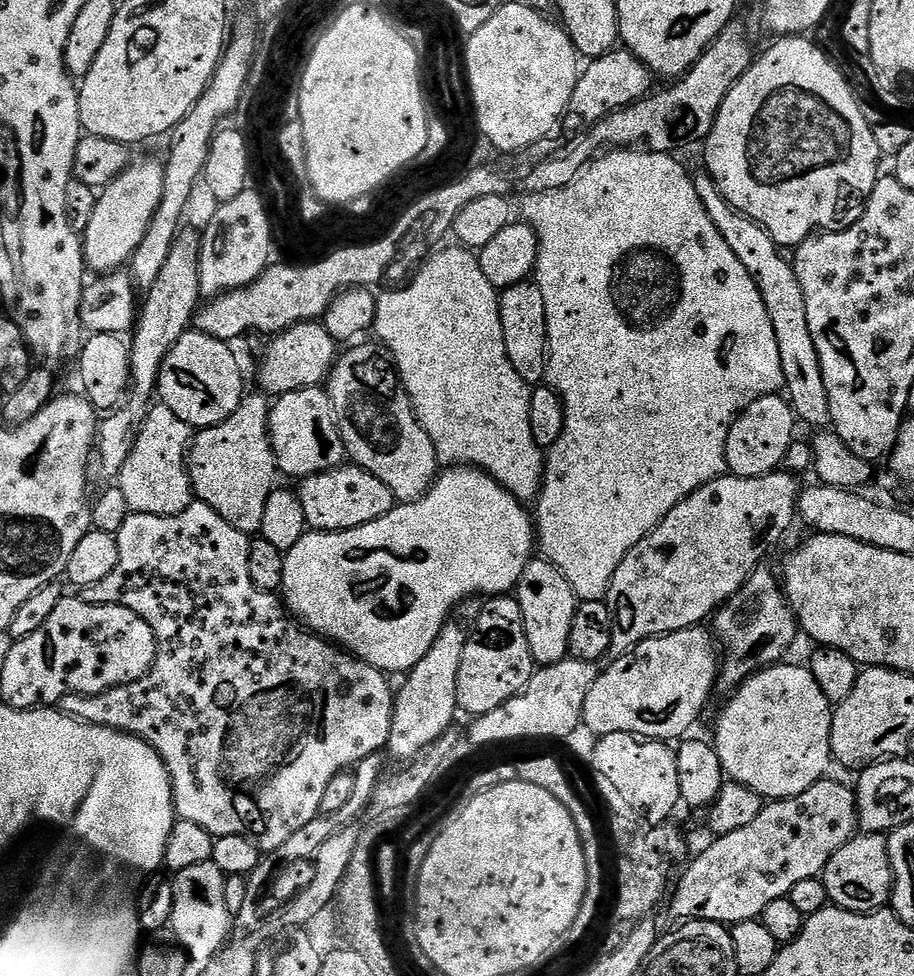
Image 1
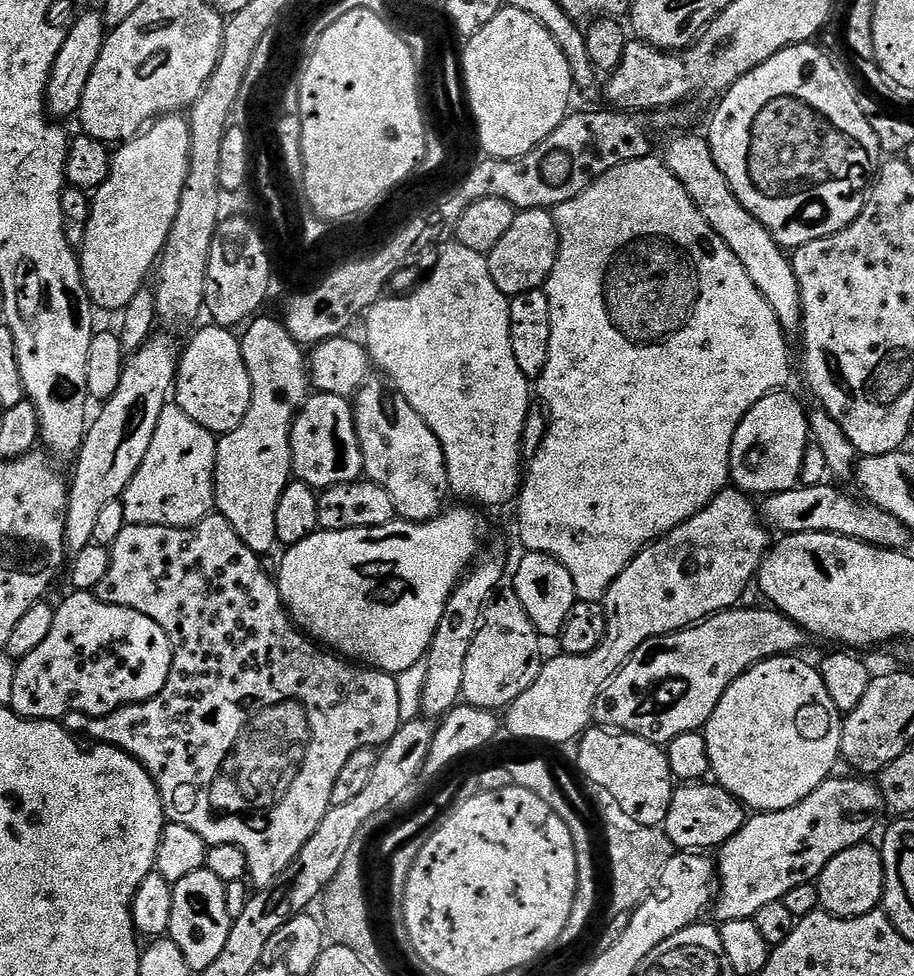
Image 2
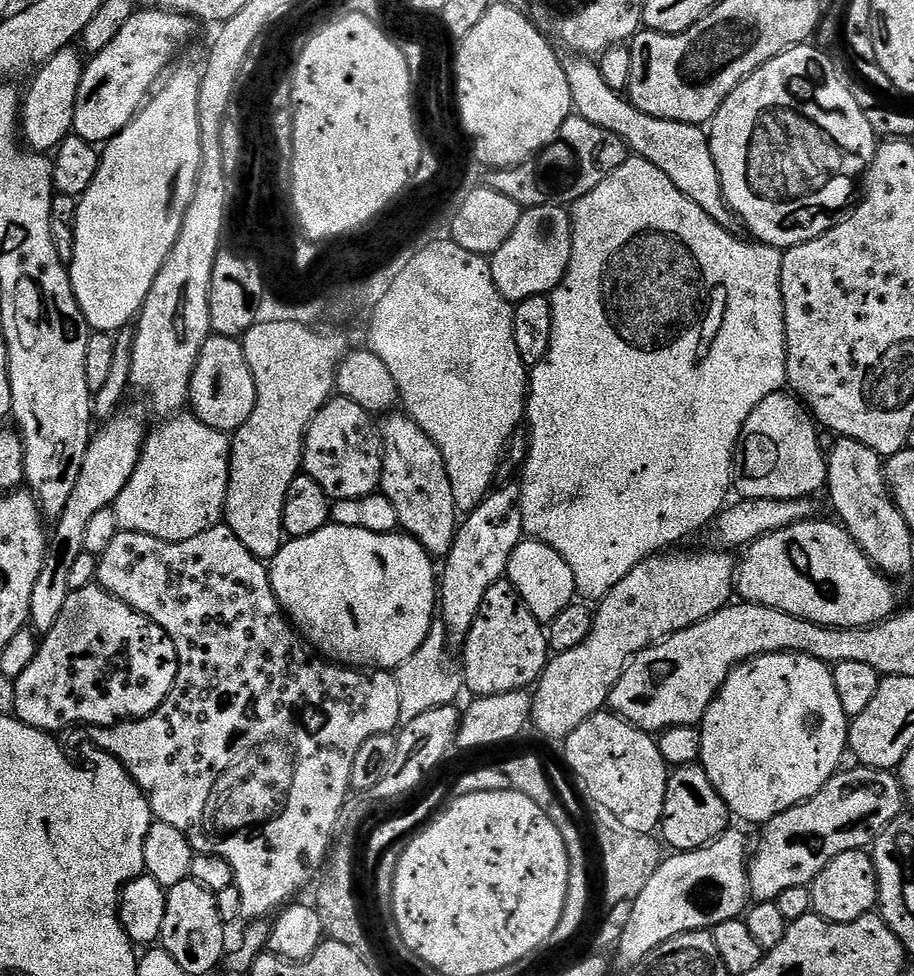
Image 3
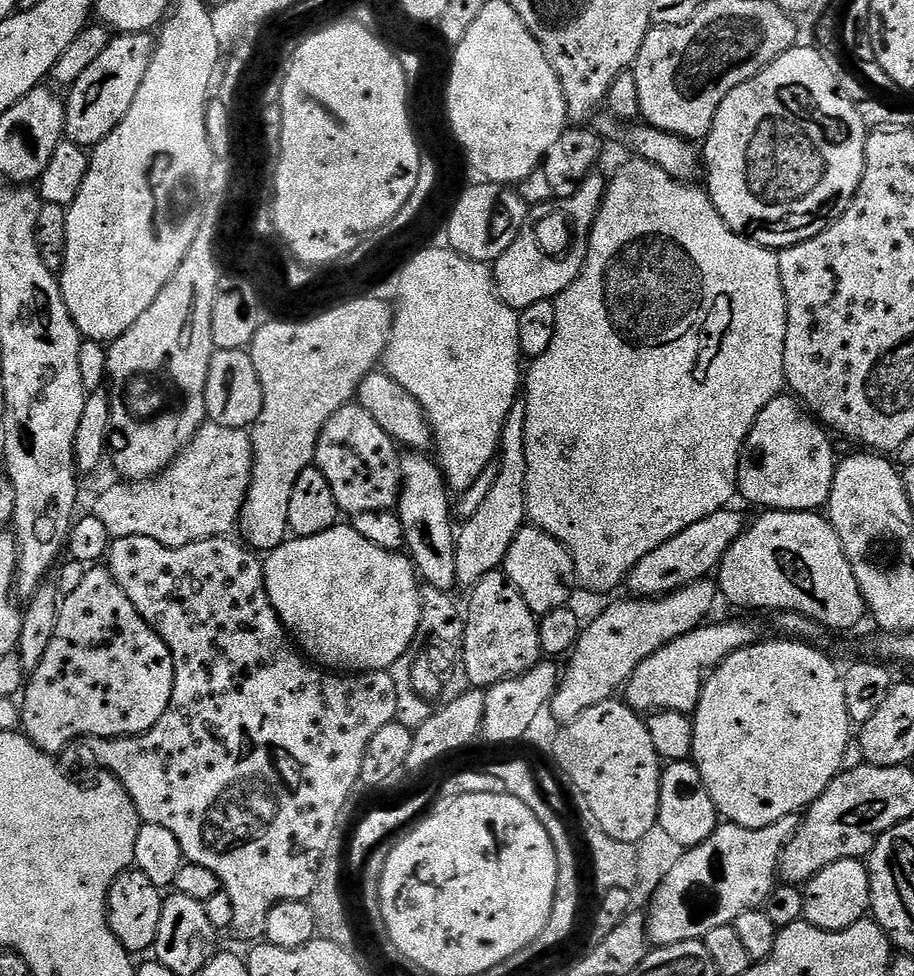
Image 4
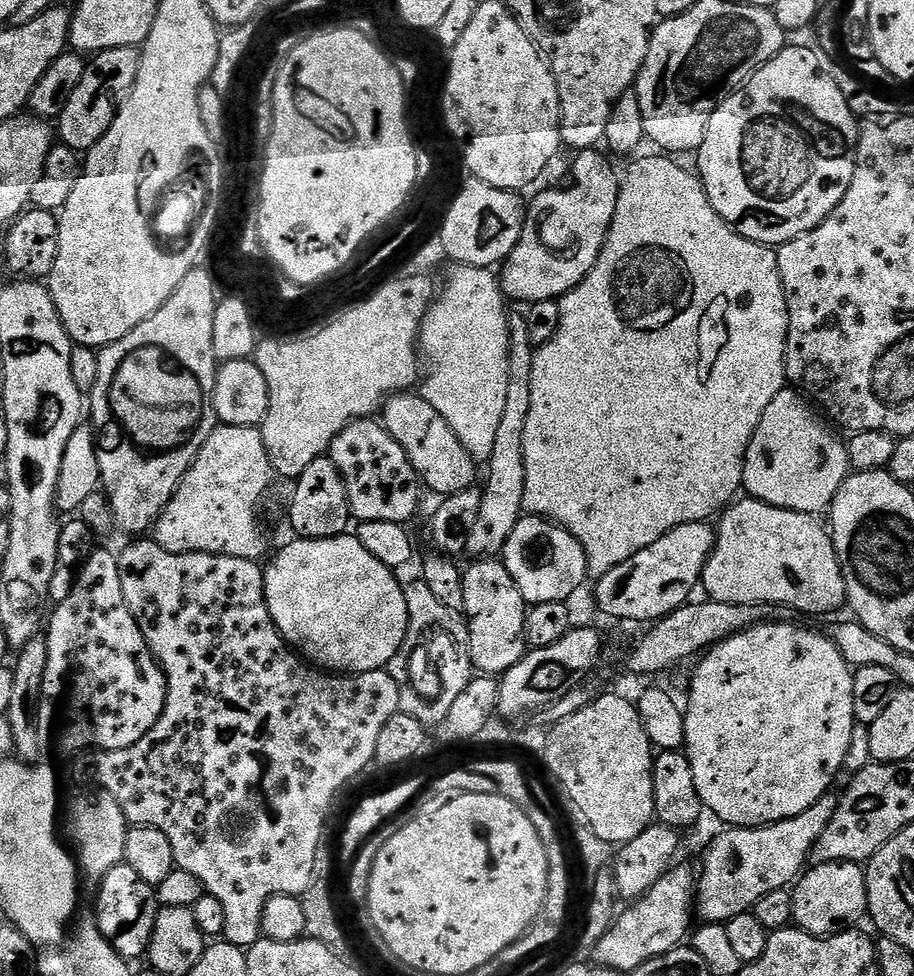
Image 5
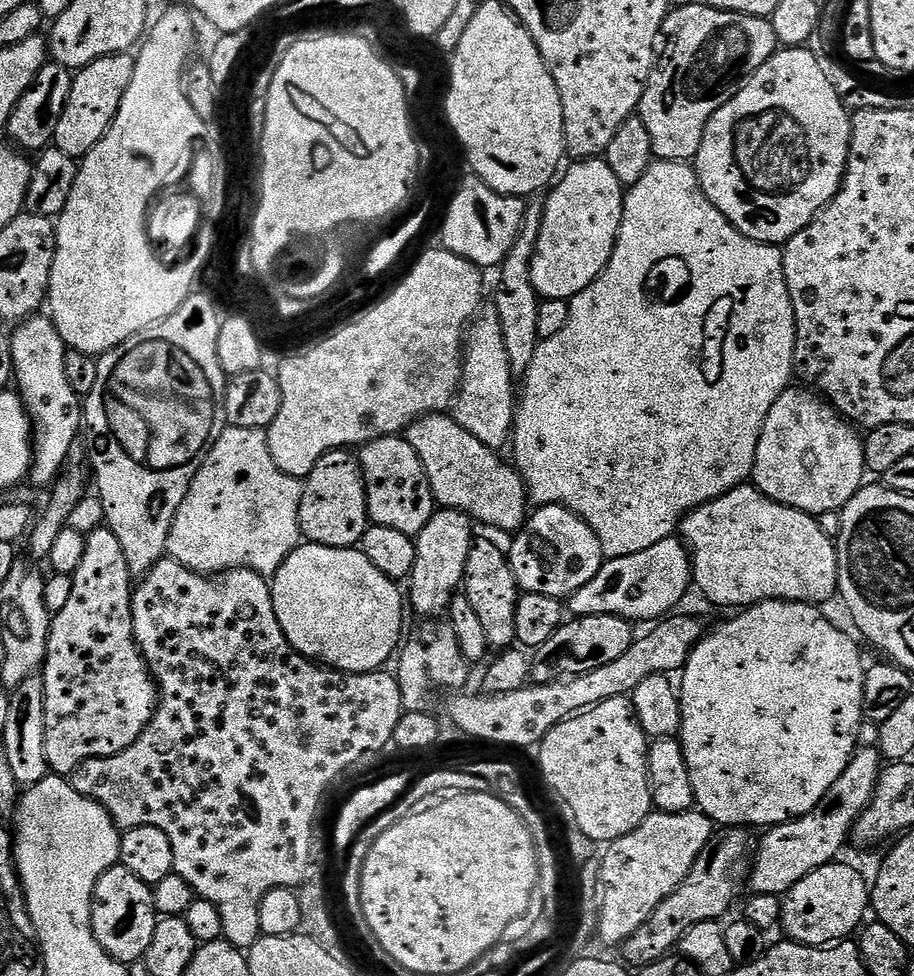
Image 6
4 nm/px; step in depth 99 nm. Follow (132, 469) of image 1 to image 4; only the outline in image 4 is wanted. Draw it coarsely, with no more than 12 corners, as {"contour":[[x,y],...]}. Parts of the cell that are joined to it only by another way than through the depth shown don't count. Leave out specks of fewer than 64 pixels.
{"contour":[[206,422],[92,514],[177,548],[237,531],[252,437]]}

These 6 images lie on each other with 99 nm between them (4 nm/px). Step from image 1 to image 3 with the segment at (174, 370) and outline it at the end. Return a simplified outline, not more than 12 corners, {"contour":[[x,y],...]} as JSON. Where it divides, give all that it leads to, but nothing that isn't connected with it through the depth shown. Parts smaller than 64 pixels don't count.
{"contour":[[209,335],[191,411],[235,434],[256,405],[243,343]]}

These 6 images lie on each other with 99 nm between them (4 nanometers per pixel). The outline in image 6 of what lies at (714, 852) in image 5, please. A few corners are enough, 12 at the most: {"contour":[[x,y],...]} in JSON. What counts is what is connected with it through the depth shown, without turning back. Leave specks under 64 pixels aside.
{"contour":[[861,747],[812,812],[759,837],[746,880],[785,895],[833,863],[882,771]]}

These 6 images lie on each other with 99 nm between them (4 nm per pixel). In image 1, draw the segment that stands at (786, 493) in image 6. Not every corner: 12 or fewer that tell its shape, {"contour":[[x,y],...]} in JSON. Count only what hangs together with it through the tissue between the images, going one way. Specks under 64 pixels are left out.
{"contour":[[758,398],[726,438],[728,472],[768,476],[792,448],[796,414]]}

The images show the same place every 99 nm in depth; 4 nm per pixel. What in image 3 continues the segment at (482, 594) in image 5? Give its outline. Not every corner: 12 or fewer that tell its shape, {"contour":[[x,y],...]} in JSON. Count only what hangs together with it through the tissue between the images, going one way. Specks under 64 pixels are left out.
{"contour":[[506,578],[462,645],[476,698],[531,689],[545,629]]}

